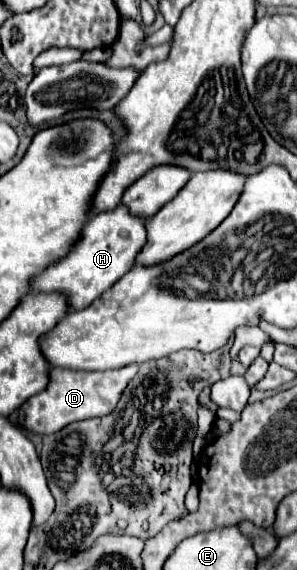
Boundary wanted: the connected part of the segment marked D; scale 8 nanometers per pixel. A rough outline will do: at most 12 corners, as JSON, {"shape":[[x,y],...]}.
{"shape":[[139,366],[53,368],[21,406],[31,432],[111,414]]}

